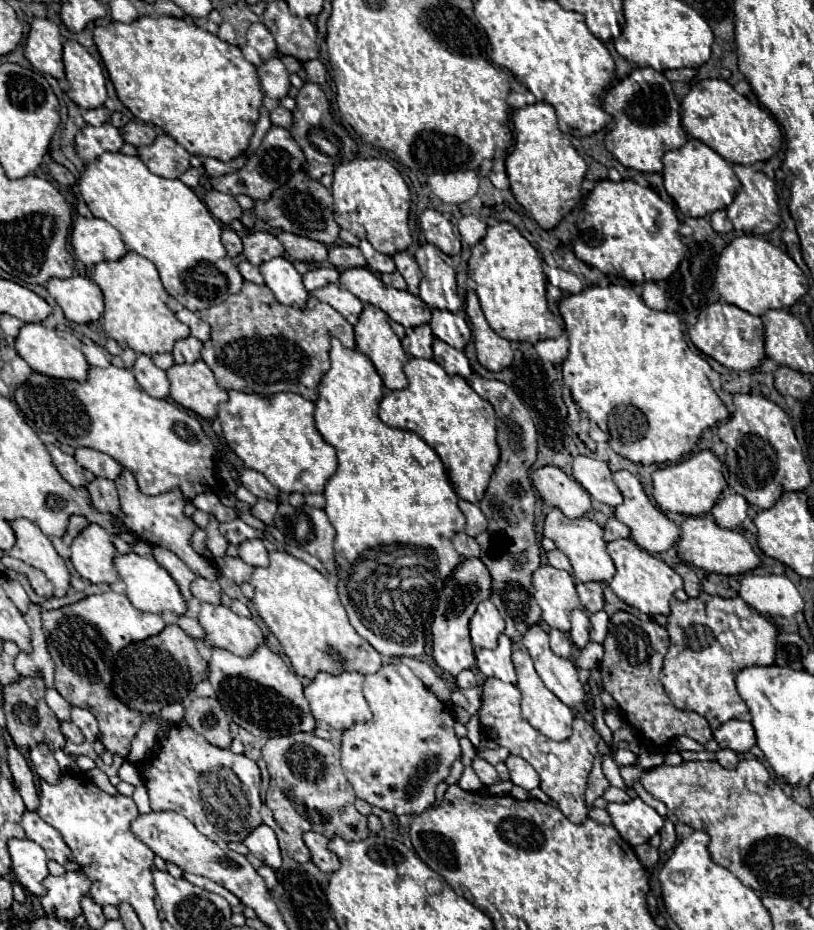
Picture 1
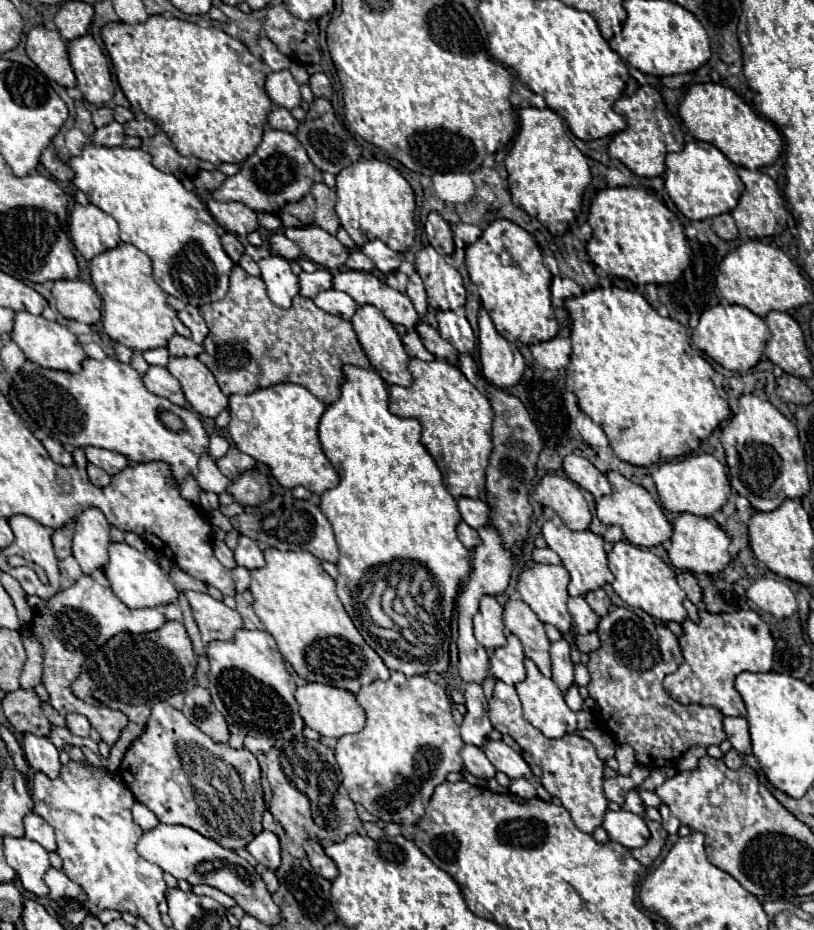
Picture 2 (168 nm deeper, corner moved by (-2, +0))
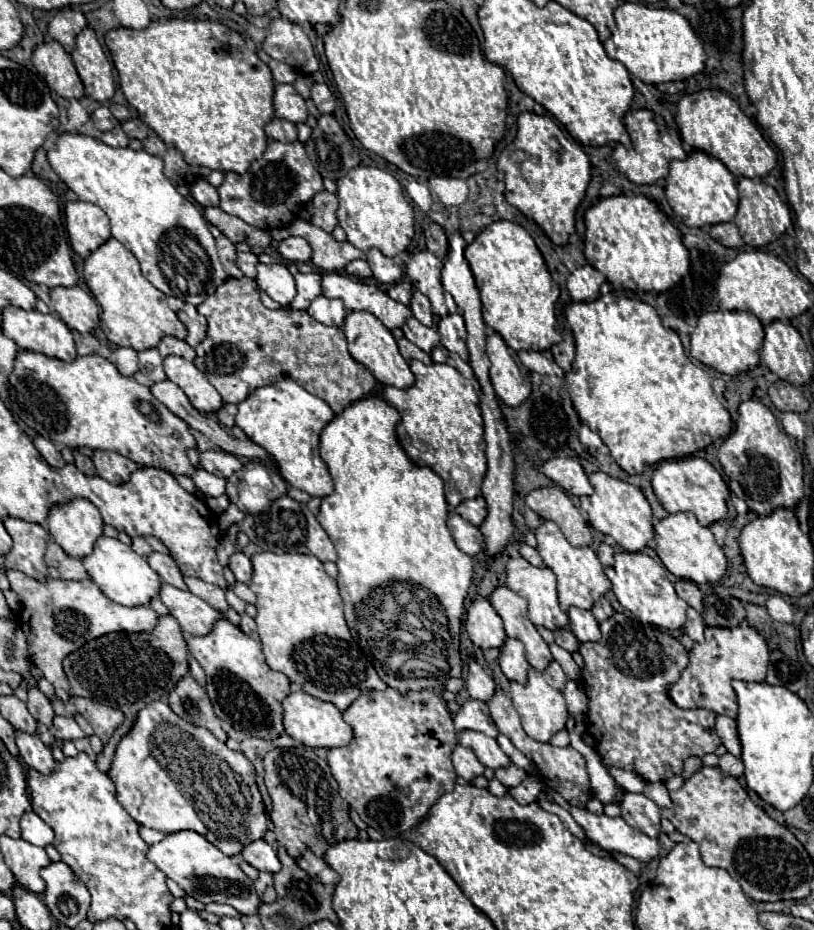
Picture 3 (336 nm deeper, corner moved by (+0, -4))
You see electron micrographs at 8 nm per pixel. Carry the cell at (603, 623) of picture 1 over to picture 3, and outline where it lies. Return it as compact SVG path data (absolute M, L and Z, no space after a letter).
M559 629L559 631L555 631L555 643L557 643L559 647L567 649L569 653L579 651L579 645L581 645L581 641L579 641L569 629Z

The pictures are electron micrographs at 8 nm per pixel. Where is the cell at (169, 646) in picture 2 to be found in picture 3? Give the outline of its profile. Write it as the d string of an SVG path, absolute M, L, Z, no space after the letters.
M165 615L159 617L159 623L153 631L149 633L109 633L105 637L93 639L85 643L81 649L73 651L69 657L63 661L67 679L69 679L69 695L71 697L89 697L95 699L103 705L121 709L125 713L123 725L113 733L105 749L97 755L97 767L107 773L115 755L115 749L119 741L131 731L137 713L141 707L147 703L153 703L157 699L163 699L175 685L189 673L187 665L187 643L181 635L181 627L175 617Z

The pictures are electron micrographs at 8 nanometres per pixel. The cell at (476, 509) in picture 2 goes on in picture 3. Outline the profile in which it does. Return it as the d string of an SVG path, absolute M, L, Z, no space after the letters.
M475 497L475 499L467 499L463 503L459 503L455 507L455 513L459 513L463 519L467 519L471 525L479 527L487 515L487 507L485 507L485 499L483 497Z

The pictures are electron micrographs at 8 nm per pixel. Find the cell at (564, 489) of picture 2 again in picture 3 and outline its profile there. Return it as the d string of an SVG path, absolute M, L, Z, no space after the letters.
M541 487L527 495L525 503L543 519L555 521L571 545L591 545L591 527L583 511L573 505L561 487Z

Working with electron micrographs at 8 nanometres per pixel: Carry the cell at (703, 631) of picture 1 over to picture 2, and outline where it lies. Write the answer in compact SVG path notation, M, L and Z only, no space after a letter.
M699 611L699 623L683 621L683 635L679 637L683 649L683 665L663 679L665 691L683 705L709 705L719 709L723 715L745 717L745 703L737 693L733 681L743 671L769 671L773 663L775 641L769 627L755 611L735 613L709 613Z

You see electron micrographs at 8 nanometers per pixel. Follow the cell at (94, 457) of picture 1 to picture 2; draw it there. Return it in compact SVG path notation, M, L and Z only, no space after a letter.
M87 447L87 449L85 449L85 455L87 455L87 459L89 459L93 465L105 469L109 475L115 475L115 473L123 471L123 469L129 465L129 459L127 459L125 455L121 455L121 453L117 453L117 451L109 451L109 449Z

